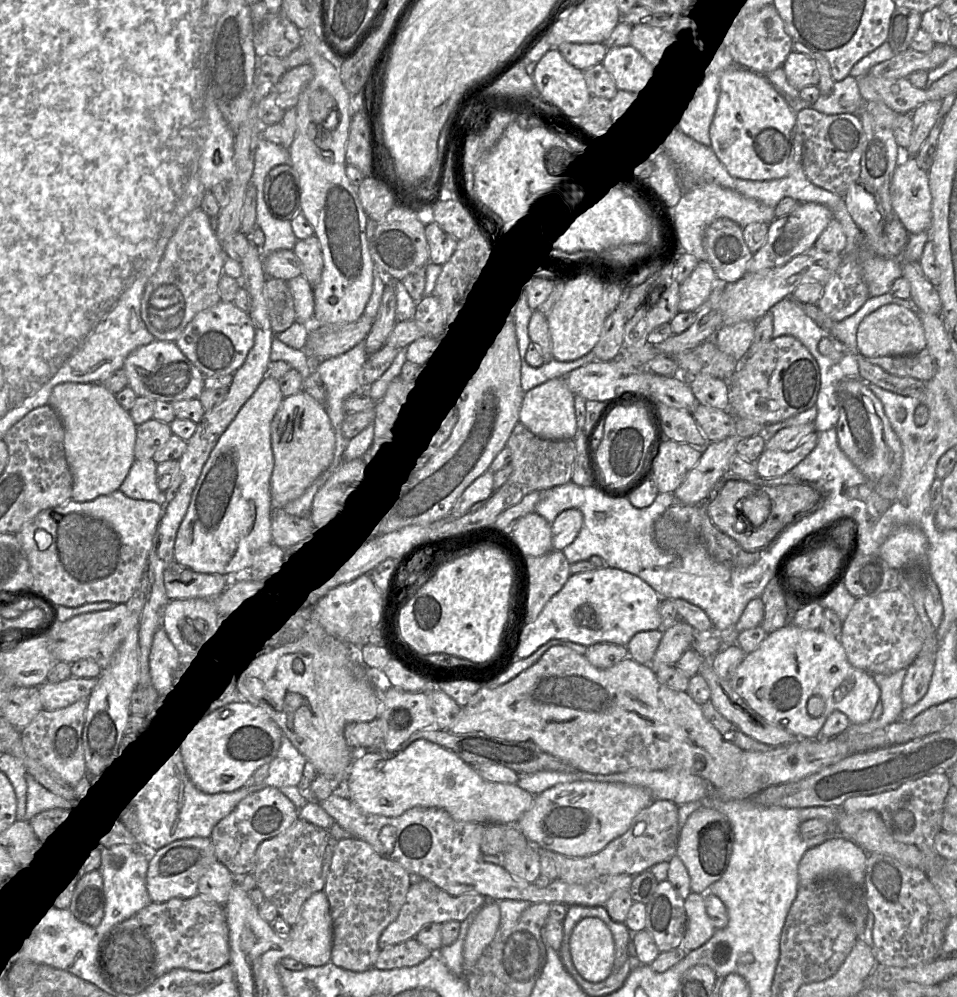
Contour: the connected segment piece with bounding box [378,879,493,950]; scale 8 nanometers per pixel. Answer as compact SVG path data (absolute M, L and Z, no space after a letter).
M426 879L416 884L411 884L399 915L382 932L378 940L378 947L383 950L415 938L422 927L431 923L443 924L451 920L461 923L471 912L477 911L487 901L493 900L488 900L485 896L477 893L452 896Z

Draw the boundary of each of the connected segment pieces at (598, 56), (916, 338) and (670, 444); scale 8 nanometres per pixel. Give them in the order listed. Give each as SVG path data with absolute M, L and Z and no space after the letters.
M565 42L557 48L567 62L582 71L602 63L608 51L604 43Z
M889 303L866 316L857 330L857 351L865 358L915 355L927 345L919 313L912 306Z
M665 436L654 461L653 473L658 491L674 493L697 464L703 449L673 441Z

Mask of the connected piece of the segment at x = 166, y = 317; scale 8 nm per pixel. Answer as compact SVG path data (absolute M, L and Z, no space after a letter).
M196 209L181 222L169 240L157 271L146 283L141 300L141 319L159 341L176 342L187 324L201 311L218 304L219 279L226 255L211 227L210 218Z

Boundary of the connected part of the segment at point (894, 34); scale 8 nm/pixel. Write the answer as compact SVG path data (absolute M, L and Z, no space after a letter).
M897 8L893 12L887 42L898 55L910 48L910 43L921 25L922 14L908 8Z

